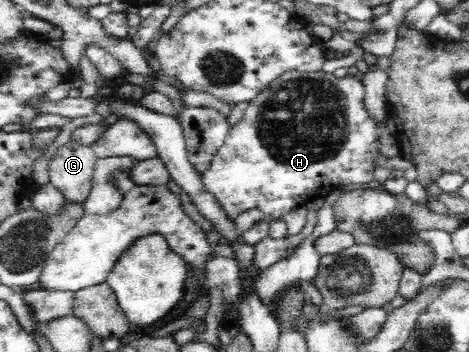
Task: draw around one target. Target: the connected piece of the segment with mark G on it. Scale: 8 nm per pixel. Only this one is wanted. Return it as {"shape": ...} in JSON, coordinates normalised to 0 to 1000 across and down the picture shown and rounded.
{"shape":[[[149,398],[113,438],[104,463],[104,517],[143,568],[177,582],[196,537],[209,452],[194,415]]]}

